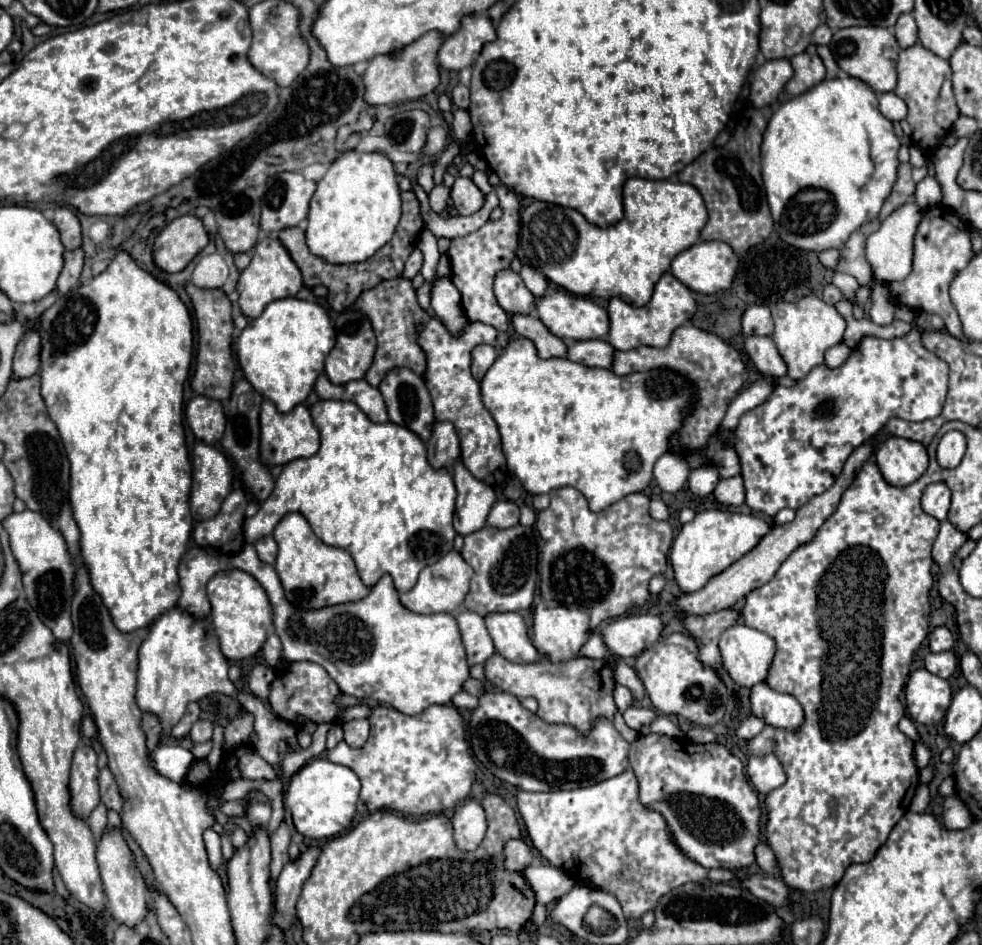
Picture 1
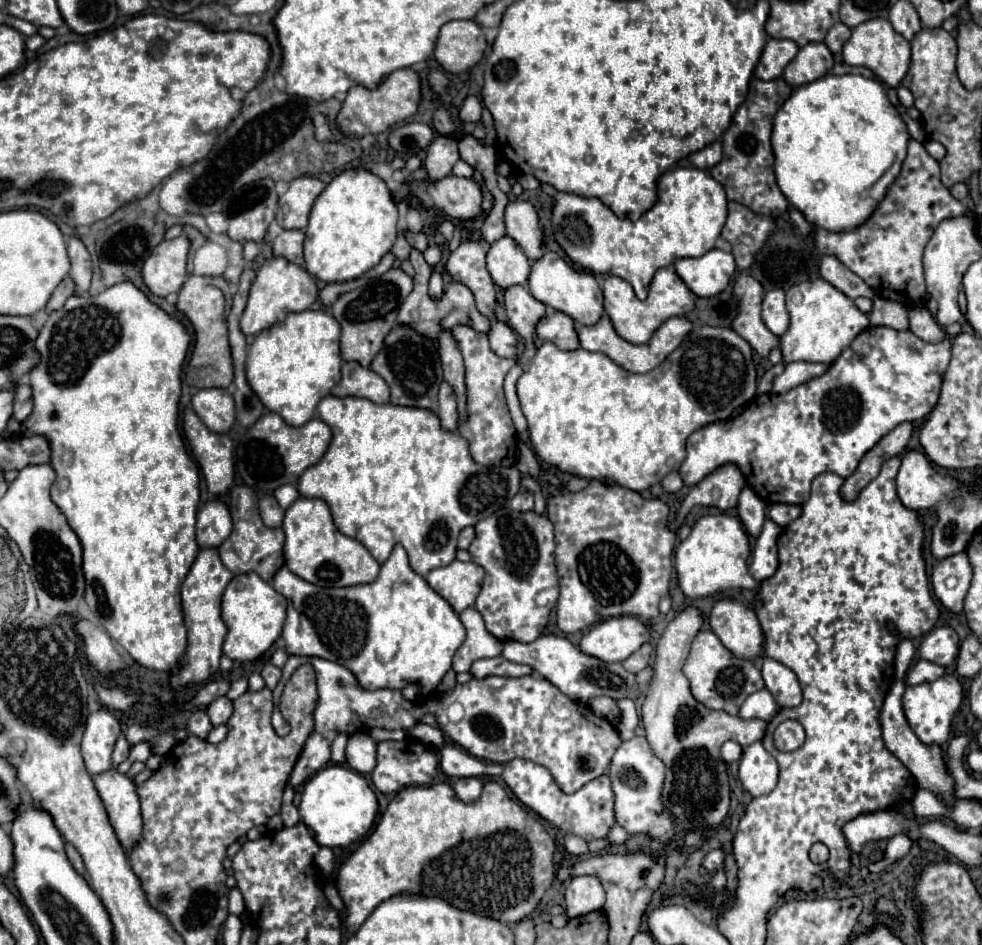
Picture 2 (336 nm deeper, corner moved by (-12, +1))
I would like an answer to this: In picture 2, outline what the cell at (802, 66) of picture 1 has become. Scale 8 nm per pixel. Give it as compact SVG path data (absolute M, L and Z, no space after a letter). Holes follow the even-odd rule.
M810 43L798 51L798 57L784 69L784 79L790 87L816 81L832 71L834 57L824 43Z

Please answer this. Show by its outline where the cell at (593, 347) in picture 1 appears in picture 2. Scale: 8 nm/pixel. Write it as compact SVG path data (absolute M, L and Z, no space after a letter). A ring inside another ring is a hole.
M552 311L552 315L546 315L536 325L536 335L542 341L552 341L554 345L558 345L564 351L574 351L580 347L574 319L558 311Z

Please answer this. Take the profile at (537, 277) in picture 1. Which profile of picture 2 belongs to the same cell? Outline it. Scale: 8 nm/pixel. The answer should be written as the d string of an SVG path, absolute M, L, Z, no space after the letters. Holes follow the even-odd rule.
M510 201L504 219L506 233L520 245L530 261L538 261L544 255L544 241L536 207L528 201Z

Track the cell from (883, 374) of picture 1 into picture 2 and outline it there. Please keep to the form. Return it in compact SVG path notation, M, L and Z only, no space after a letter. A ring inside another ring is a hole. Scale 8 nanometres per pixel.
M870 327L824 375L788 393L758 395L740 417L694 431L686 443L688 457L678 473L692 487L716 467L736 463L760 499L804 505L816 475L826 471L840 477L852 475L864 453L888 431L904 421L924 419L938 403L948 363L948 337L940 343L928 343L910 331ZM744 457L750 457L748 467L744 467Z

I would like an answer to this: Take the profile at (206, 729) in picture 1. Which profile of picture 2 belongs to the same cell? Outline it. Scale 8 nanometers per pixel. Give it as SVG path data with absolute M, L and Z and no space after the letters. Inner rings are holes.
M218 697L208 705L208 717L212 725L224 725L232 715L232 701L228 697Z

